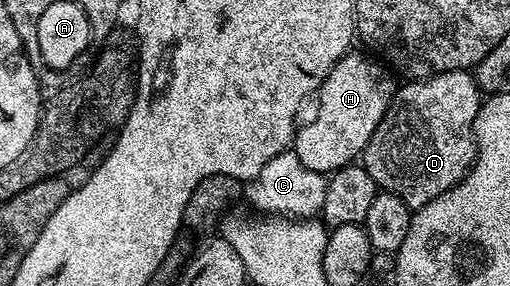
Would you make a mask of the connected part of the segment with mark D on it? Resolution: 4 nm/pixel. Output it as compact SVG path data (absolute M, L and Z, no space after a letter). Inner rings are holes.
M468 70L443 72L437 76L429 76L426 80L412 80L408 82L405 88L404 85L397 87L396 95L392 97L392 102L388 105L382 122L378 122L378 130L374 130L373 136L362 153L362 166L370 174L370 178L374 178L377 189L394 193L398 198L402 198L402 202L406 202L408 208L415 210L426 206L426 202L438 198L438 194L442 194L446 190L450 190L454 185L459 184L467 172L472 169L472 161L475 160L478 151L476 147L476 115L480 113L481 103L482 93L480 87L476 85L475 75Z

